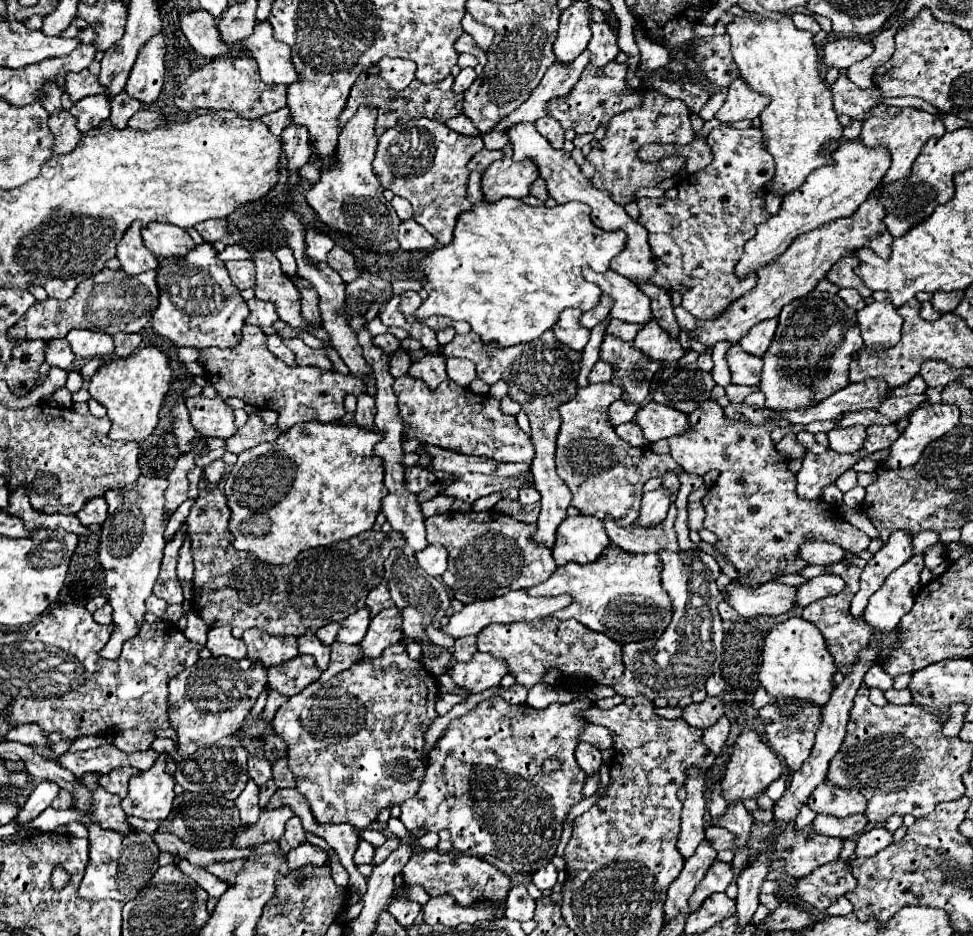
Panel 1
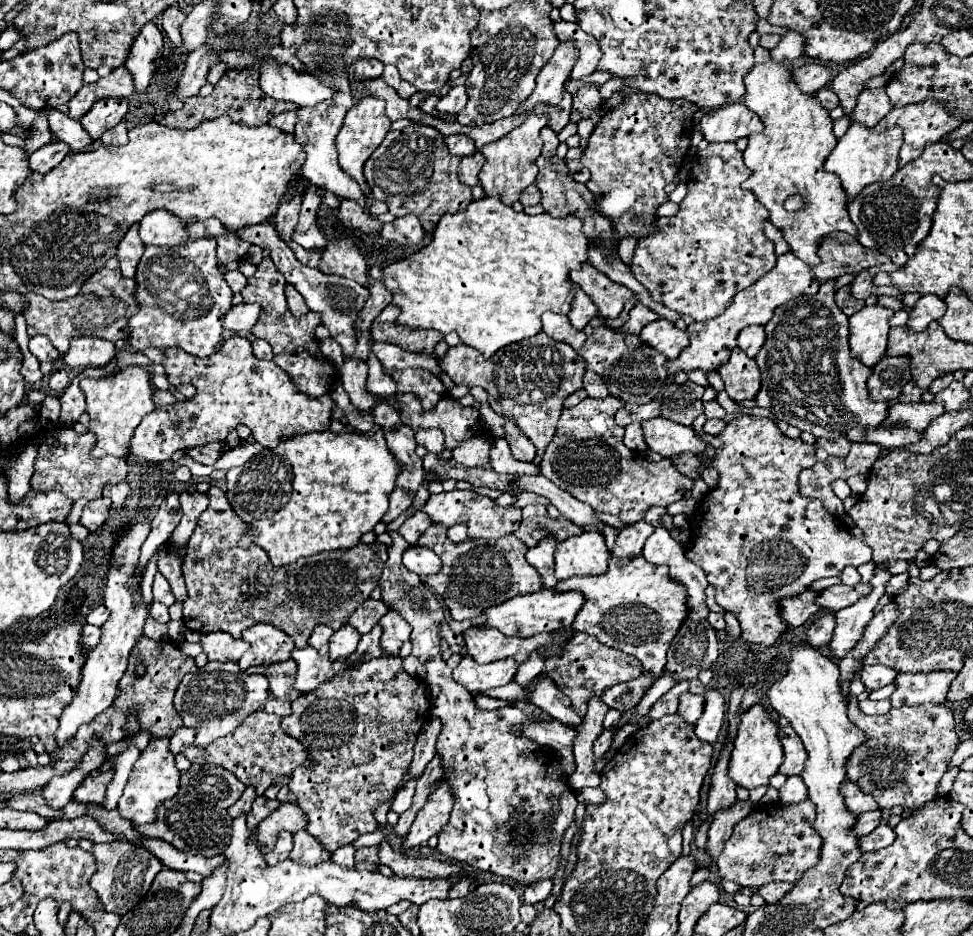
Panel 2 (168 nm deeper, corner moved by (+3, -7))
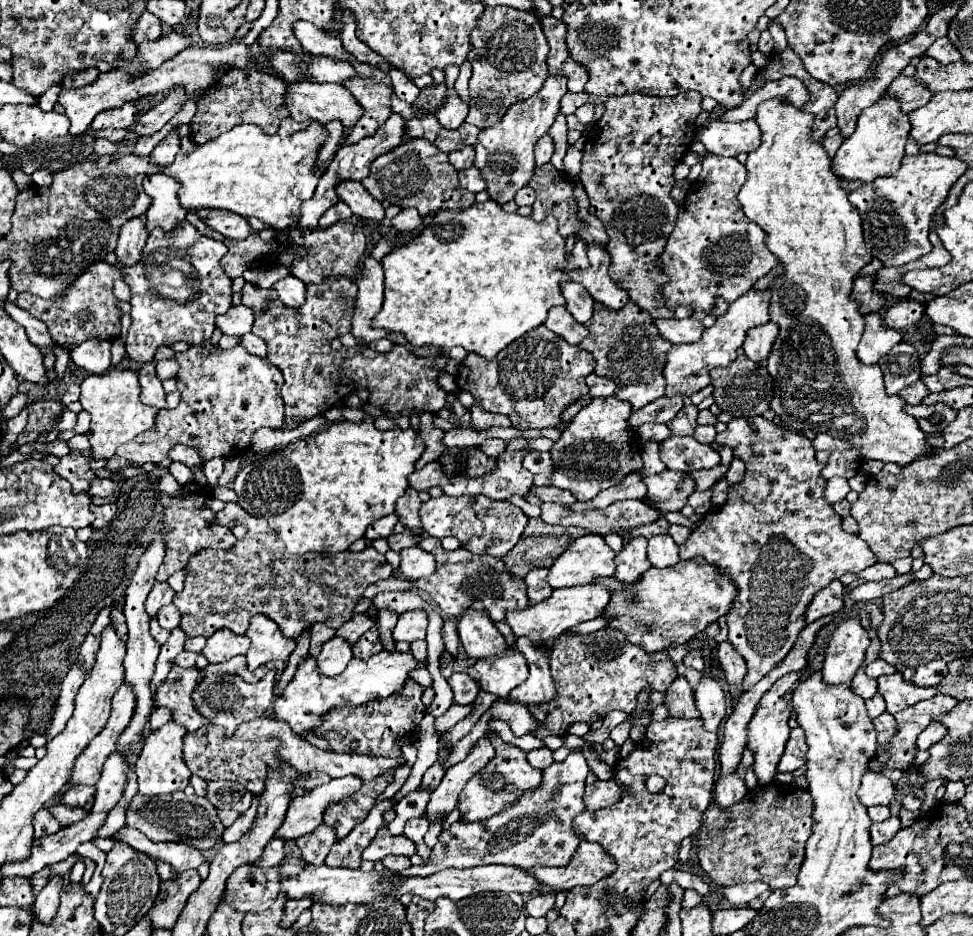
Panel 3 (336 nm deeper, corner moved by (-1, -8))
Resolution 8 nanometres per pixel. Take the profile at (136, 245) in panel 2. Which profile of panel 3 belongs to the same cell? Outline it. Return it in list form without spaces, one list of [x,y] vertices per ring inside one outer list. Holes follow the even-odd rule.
[[[135,217],[129,219],[119,233],[119,241],[117,241],[117,259],[123,267],[133,267],[133,263],[137,263],[137,259],[141,259],[141,251],[145,247],[145,239],[147,239],[147,231],[145,231],[145,217]]]

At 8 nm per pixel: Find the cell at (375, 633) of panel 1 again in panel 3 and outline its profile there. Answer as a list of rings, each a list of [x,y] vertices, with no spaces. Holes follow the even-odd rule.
[[[407,611],[399,615],[397,627],[393,629],[393,639],[395,641],[417,641],[425,639],[427,631],[427,613],[425,611]]]

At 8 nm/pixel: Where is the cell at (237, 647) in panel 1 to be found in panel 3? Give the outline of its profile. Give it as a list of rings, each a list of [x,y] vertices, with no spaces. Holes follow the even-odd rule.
[[[219,629],[217,633],[213,633],[209,639],[207,639],[207,645],[209,645],[209,653],[207,651],[207,645],[203,649],[203,655],[207,657],[209,663],[221,663],[225,659],[231,659],[235,655],[245,655],[247,649],[249,649],[249,637],[241,637],[241,635],[233,635],[229,629]]]

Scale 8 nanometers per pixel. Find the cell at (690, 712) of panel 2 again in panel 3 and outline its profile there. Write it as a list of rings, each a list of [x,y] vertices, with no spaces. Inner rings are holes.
[[[685,677],[673,681],[665,695],[665,703],[673,717],[699,717],[697,705],[693,703],[693,689]]]

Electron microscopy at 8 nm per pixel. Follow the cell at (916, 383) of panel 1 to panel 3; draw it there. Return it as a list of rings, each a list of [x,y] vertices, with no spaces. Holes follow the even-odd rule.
[[[915,381],[913,385],[899,391],[899,397],[905,399],[907,403],[911,403],[911,405],[919,405],[927,395],[929,395],[929,389],[923,385],[923,381]]]

